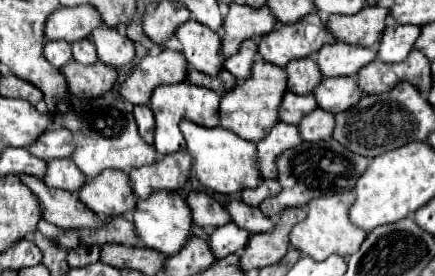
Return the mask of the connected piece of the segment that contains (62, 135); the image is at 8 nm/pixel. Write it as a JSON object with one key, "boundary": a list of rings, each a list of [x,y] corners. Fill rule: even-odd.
{"boundary":[[[53,128],[47,130],[39,140],[35,140],[29,146],[29,152],[43,160],[55,160],[55,158],[71,158],[75,150],[75,138],[73,132],[67,128]]]}

